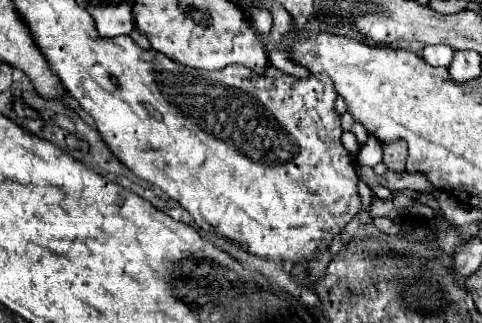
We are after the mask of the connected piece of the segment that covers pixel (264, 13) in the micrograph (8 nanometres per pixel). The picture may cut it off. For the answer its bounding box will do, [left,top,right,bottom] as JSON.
[248,6,272,34]

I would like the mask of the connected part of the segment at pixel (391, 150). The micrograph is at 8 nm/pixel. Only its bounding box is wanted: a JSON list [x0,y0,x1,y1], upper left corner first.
[382,140,408,172]

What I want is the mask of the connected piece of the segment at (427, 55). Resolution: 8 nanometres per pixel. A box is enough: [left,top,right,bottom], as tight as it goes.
[424,44,454,66]

